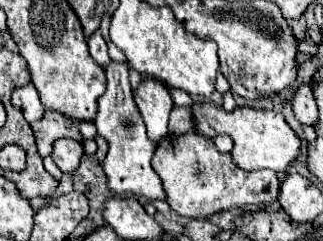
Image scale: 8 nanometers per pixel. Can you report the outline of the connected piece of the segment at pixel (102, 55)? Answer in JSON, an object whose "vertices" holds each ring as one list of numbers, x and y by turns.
{"vertices":[[101,31,93,33,87,41,89,41,91,57,93,57,101,67,107,67,107,65,111,63,111,57,109,57,109,53,107,53,107,43,105,43,105,39,103,39]]}

